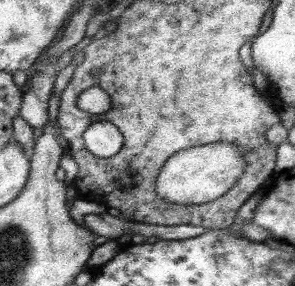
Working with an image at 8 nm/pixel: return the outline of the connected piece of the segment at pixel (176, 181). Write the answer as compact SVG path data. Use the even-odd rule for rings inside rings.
M212 142L175 153L161 167L157 177L157 194L169 202L200 205L224 195L241 178L245 170L244 148L232 142Z

